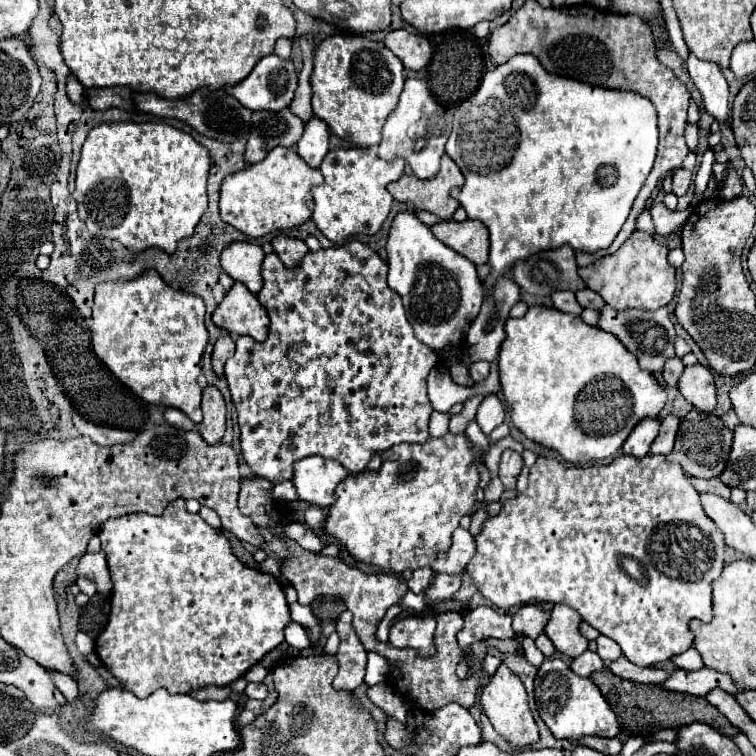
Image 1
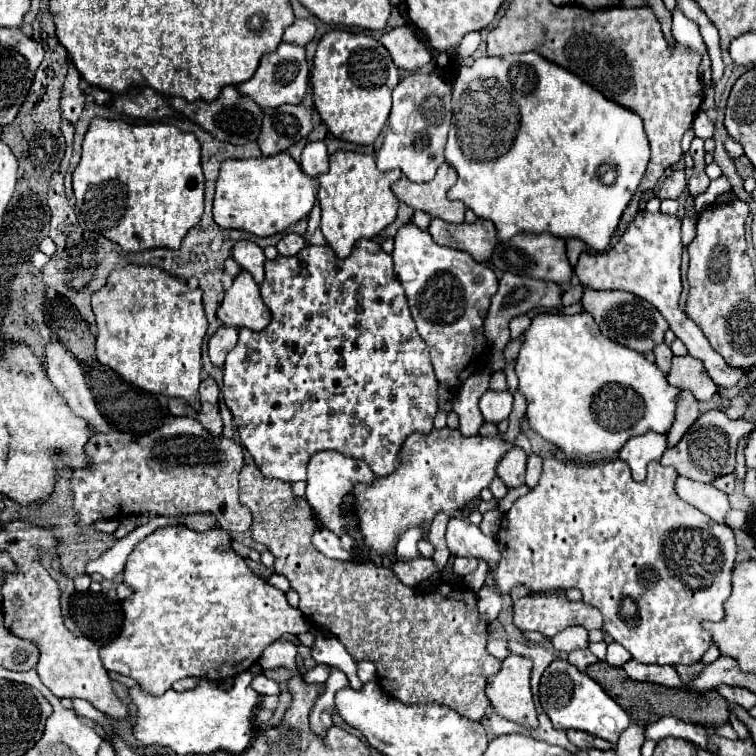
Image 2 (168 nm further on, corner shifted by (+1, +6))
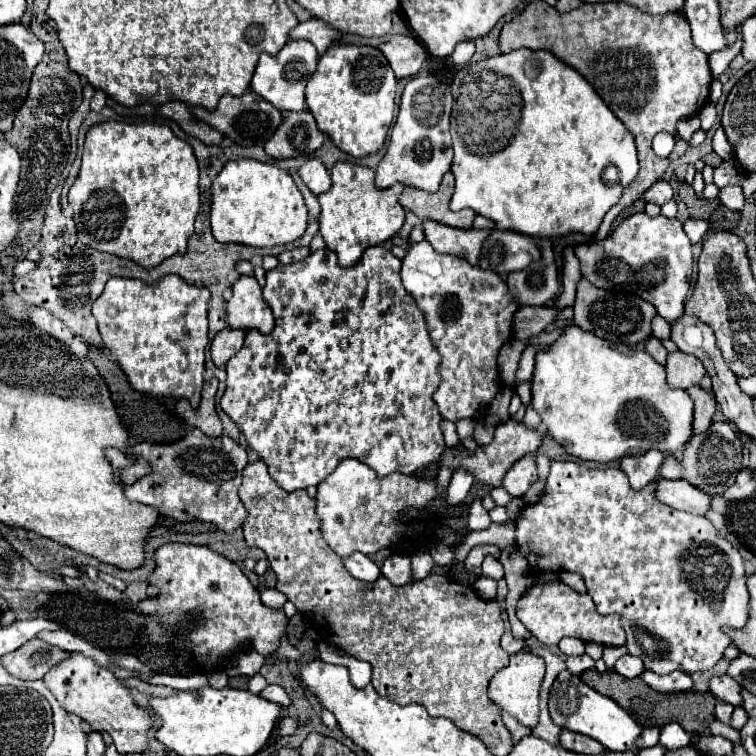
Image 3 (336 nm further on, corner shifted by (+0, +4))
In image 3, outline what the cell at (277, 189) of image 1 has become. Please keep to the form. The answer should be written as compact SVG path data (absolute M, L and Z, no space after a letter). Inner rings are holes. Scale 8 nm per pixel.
M250 158L226 162L212 182L212 234L218 242L278 246L300 238L308 226L308 210L292 176L268 162Z

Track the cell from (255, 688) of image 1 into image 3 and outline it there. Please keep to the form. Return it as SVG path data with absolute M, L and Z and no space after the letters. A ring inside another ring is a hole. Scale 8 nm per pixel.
M268 684L268 686L260 692L260 696L266 698L266 700L270 700L270 702L276 702L276 704L280 704L280 706L288 706L288 704L290 704L290 698L288 698L286 690L284 690L282 686L278 686L278 684Z

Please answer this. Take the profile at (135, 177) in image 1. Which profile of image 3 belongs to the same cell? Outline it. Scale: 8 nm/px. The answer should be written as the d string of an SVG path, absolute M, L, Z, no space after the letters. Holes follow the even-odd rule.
M116 120L94 124L86 132L82 168L68 192L68 202L74 208L78 238L86 246L130 258L146 268L152 268L174 254L184 254L200 210L198 162L192 146L176 138L166 124L132 126Z

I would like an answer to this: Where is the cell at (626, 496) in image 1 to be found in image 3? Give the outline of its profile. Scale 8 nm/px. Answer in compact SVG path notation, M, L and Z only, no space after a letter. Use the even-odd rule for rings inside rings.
M552 462L550 466L550 476L546 480L546 490L540 496L540 500L536 504L526 504L516 520L516 550L526 556L528 566L536 572L574 572L580 574L586 582L588 594L592 596L596 608L600 614L618 614L622 618L622 628L626 632L626 648L628 654L642 658L644 666L656 674L670 674L674 670L682 670L686 674L692 672L700 672L700 670L710 670L724 654L726 646L730 646L730 638L720 630L722 626L730 626L730 628L742 628L746 624L748 618L748 590L746 590L746 574L744 574L744 560L740 556L740 552L714 528L714 524L708 518L698 518L694 514L686 514L680 510L674 510L666 504L662 504L656 498L656 486L658 486L658 478L654 478L648 486L644 486L642 490L632 490L628 484L628 476L624 474L622 468L618 466L608 466L602 470L594 470L594 468L586 468L582 464L576 462ZM636 630L644 630L648 632L652 638L662 640L666 644L660 644L658 650L654 652L646 652L640 642L636 640Z

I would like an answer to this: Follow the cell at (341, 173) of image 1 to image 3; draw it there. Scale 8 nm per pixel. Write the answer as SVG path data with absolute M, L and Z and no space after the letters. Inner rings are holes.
M336 162L330 170L332 188L318 196L322 206L320 234L326 248L336 252L342 266L354 266L368 246L376 246L392 238L404 224L404 208L398 204L398 196L404 190L402 184L394 184L386 190L374 186L374 170L354 166L350 162Z

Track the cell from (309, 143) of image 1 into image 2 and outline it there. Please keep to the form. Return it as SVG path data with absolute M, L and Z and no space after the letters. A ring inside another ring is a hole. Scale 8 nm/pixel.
M311 142L305 146L301 156L301 170L307 176L315 176L315 178L329 170L329 154L323 142Z

